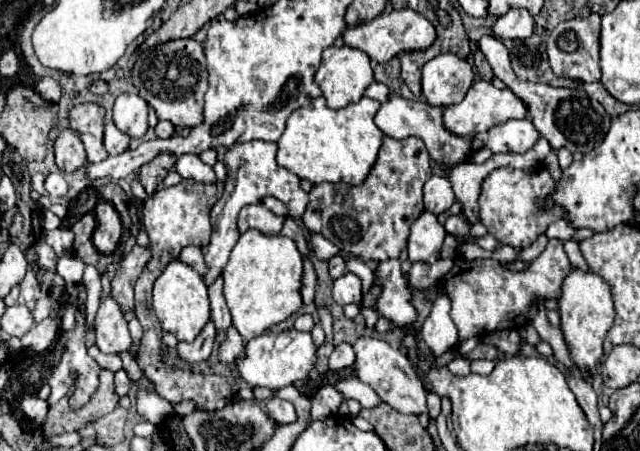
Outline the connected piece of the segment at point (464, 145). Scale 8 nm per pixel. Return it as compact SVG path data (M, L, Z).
M391 95L387 103L381 105L379 113L375 115L375 123L377 127L393 137L393 139L405 139L405 137L421 137L431 159L435 159L439 165L447 165L447 167L455 167L459 163L465 161L465 157L471 151L471 139L461 137L461 135L451 135L451 131L447 131L447 127L443 127L443 111L445 107L433 107L429 105L425 99L417 99L417 101L409 101L397 95Z

